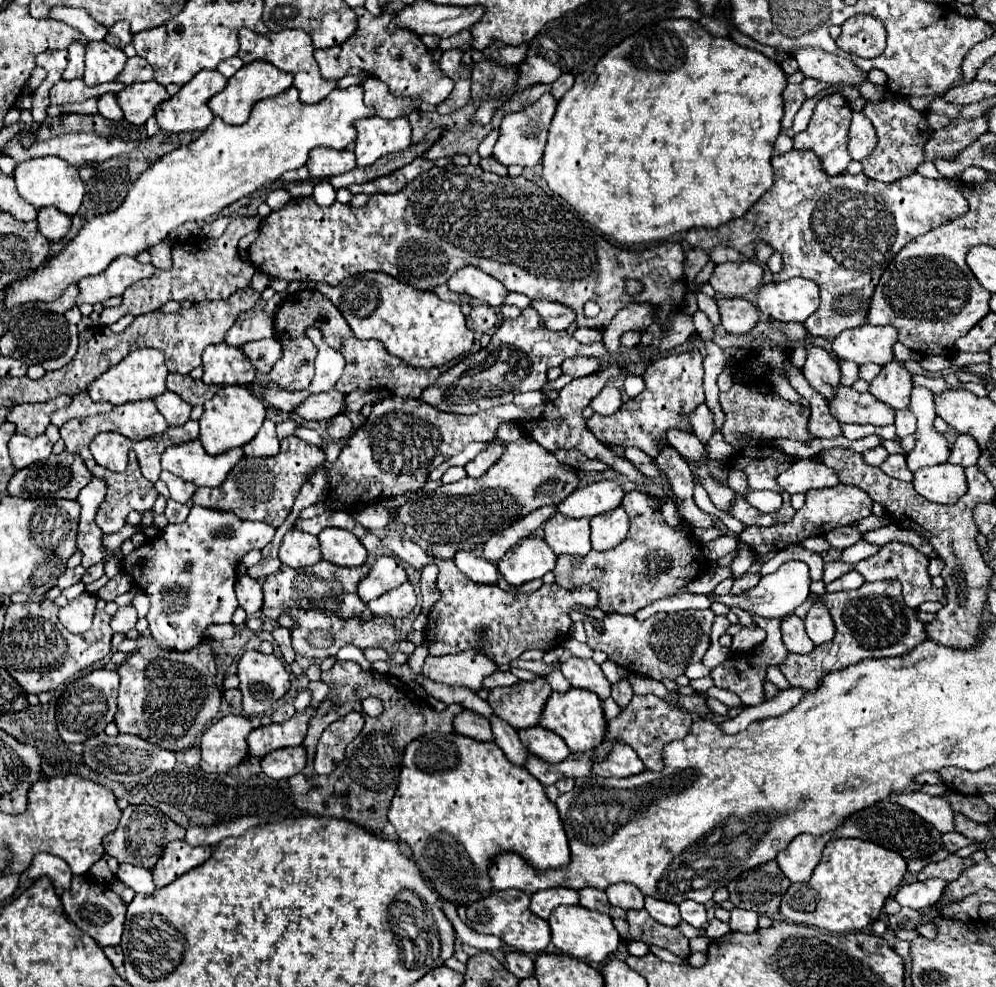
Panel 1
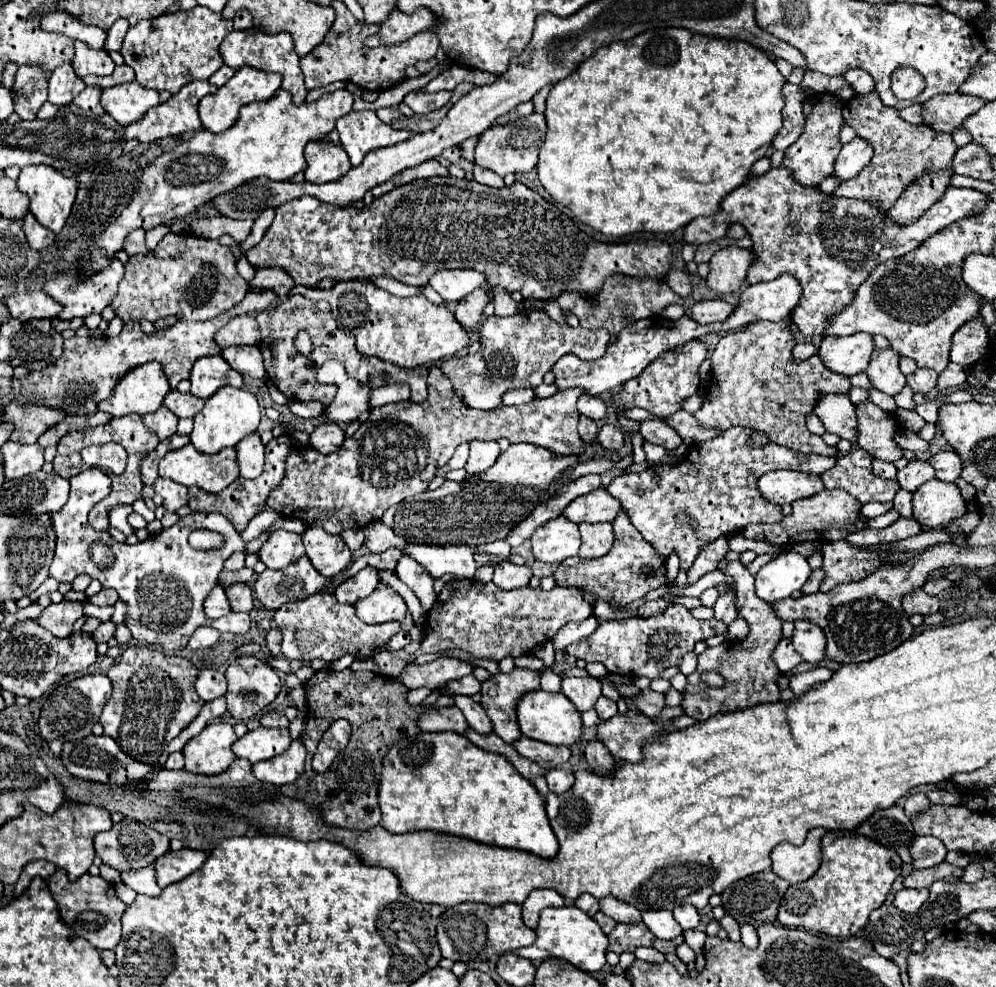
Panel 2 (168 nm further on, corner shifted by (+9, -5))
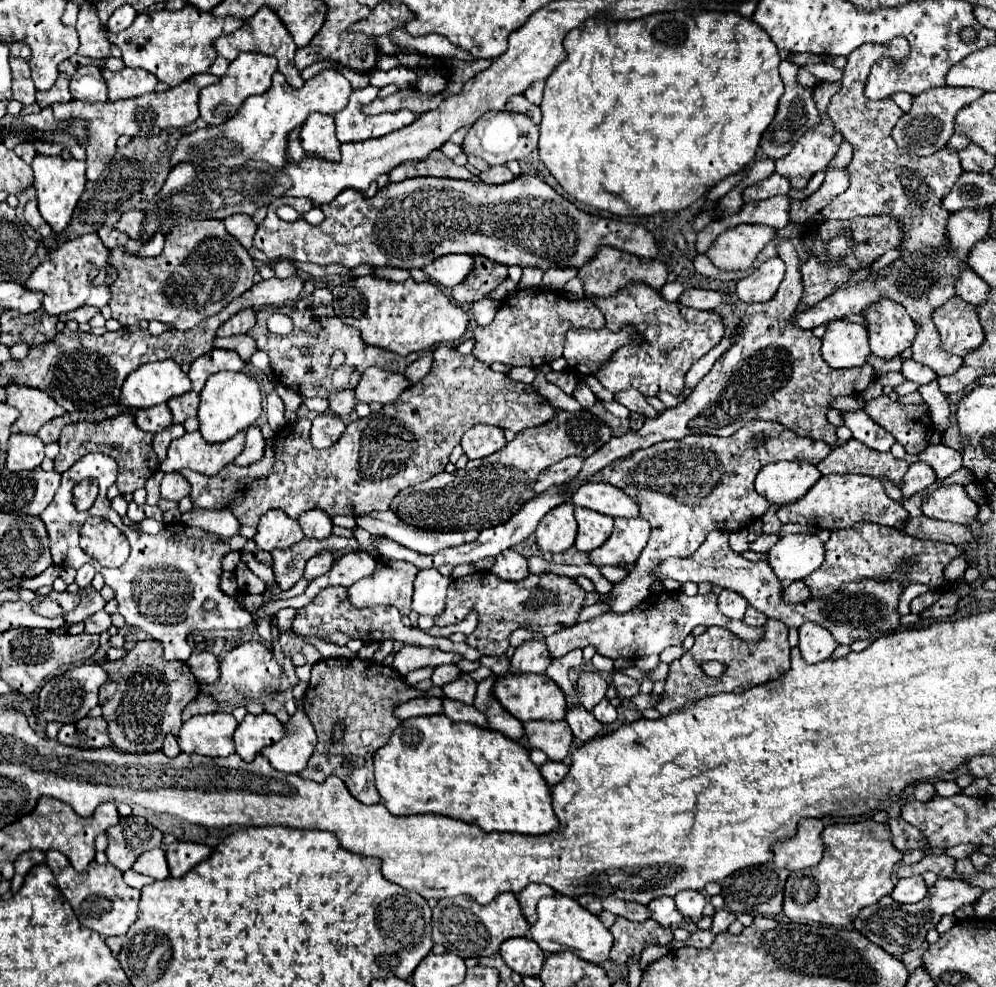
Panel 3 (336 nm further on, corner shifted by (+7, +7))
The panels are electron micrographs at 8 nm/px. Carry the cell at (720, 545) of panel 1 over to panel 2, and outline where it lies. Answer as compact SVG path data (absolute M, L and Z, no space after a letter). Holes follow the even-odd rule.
M730 562L724 564L722 570L734 578L734 590L736 590L736 606L738 614L748 620L752 632L742 642L724 642L720 646L708 648L698 656L696 670L686 676L688 686L682 692L682 710L694 718L696 722L704 722L710 716L718 714L720 710L736 710L736 708L750 708L760 702L778 702L780 700L780 686L778 676L780 670L776 668L772 660L772 652L782 640L782 622L776 618L772 606L768 606L764 600L756 596L754 590L754 576L748 572L748 568L742 562ZM702 672L720 672L726 678L726 684L722 688L710 688L700 680Z

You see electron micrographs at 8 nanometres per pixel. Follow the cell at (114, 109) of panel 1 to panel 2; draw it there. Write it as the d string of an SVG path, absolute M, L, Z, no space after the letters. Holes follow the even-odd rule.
M86 86L86 88L72 100L72 104L76 104L76 106L82 108L82 110L88 110L88 112L92 112L92 114L96 114L96 116L104 116L104 114L106 114L104 108L100 106L100 88L98 88L98 86Z

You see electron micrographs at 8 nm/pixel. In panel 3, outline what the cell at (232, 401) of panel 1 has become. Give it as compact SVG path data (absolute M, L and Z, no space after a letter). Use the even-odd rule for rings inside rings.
M218 372L208 378L204 390L200 392L200 406L198 406L198 420L200 420L200 434L206 442L226 442L228 438L236 436L240 430L246 430L256 422L262 412L262 396L260 386L254 378L246 376L244 372Z

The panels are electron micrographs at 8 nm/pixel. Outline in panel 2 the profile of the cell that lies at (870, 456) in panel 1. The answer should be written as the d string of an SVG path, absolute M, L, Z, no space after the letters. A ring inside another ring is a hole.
M864 402L856 406L856 416L860 448L886 462L896 462L898 458L902 458L902 448L894 442L894 436L902 430L896 414L888 414L876 404Z

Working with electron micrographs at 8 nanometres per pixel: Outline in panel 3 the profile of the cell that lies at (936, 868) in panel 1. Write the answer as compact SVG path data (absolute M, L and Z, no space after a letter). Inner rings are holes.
M928 854L928 856L924 856L920 862L916 862L912 866L900 866L896 870L896 876L898 878L906 878L906 876L914 876L914 874L924 874L928 870L932 870L938 876L954 876L954 868L956 868L956 860L954 858Z

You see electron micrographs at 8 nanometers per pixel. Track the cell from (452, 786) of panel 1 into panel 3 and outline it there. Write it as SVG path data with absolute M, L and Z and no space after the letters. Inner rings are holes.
M418 716L402 720L390 740L374 754L376 788L382 804L394 816L434 812L462 822L478 824L486 832L548 834L558 830L558 818L552 810L550 786L530 760L528 750L506 738L502 732L484 730L474 724L456 724L448 716Z

